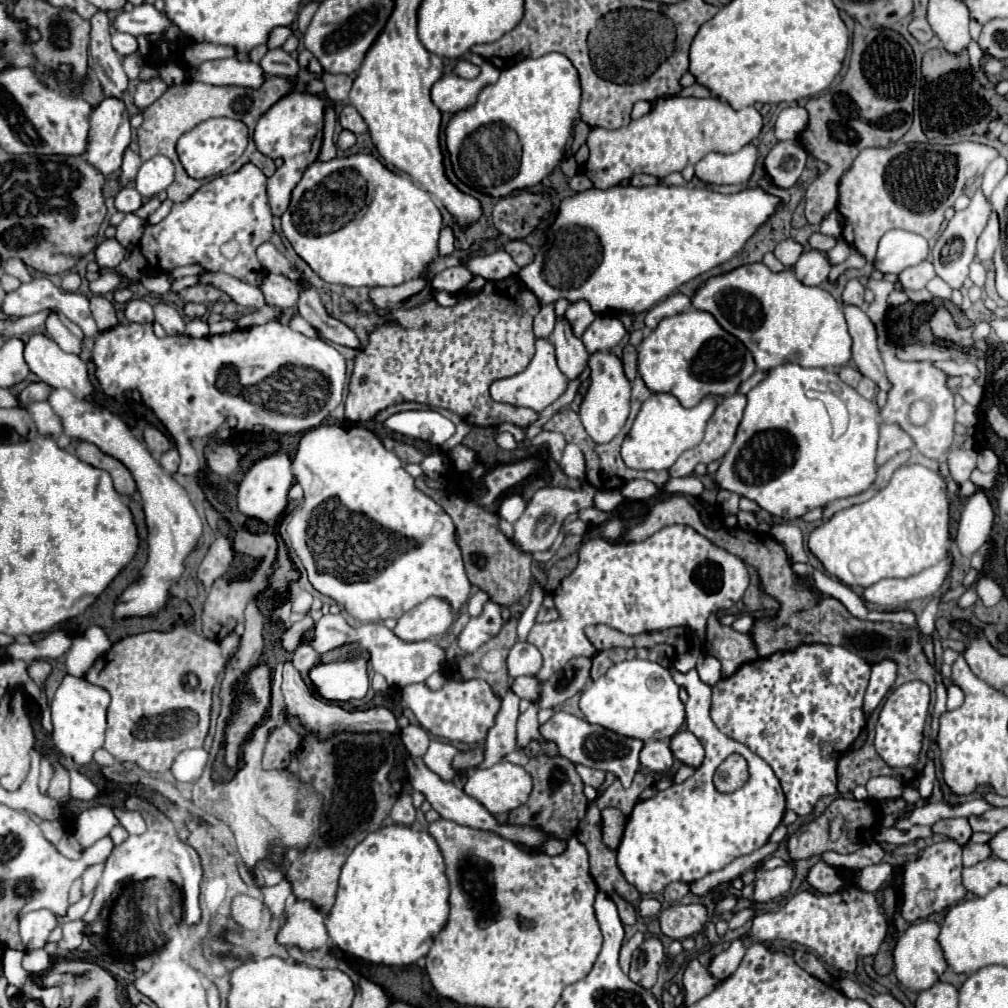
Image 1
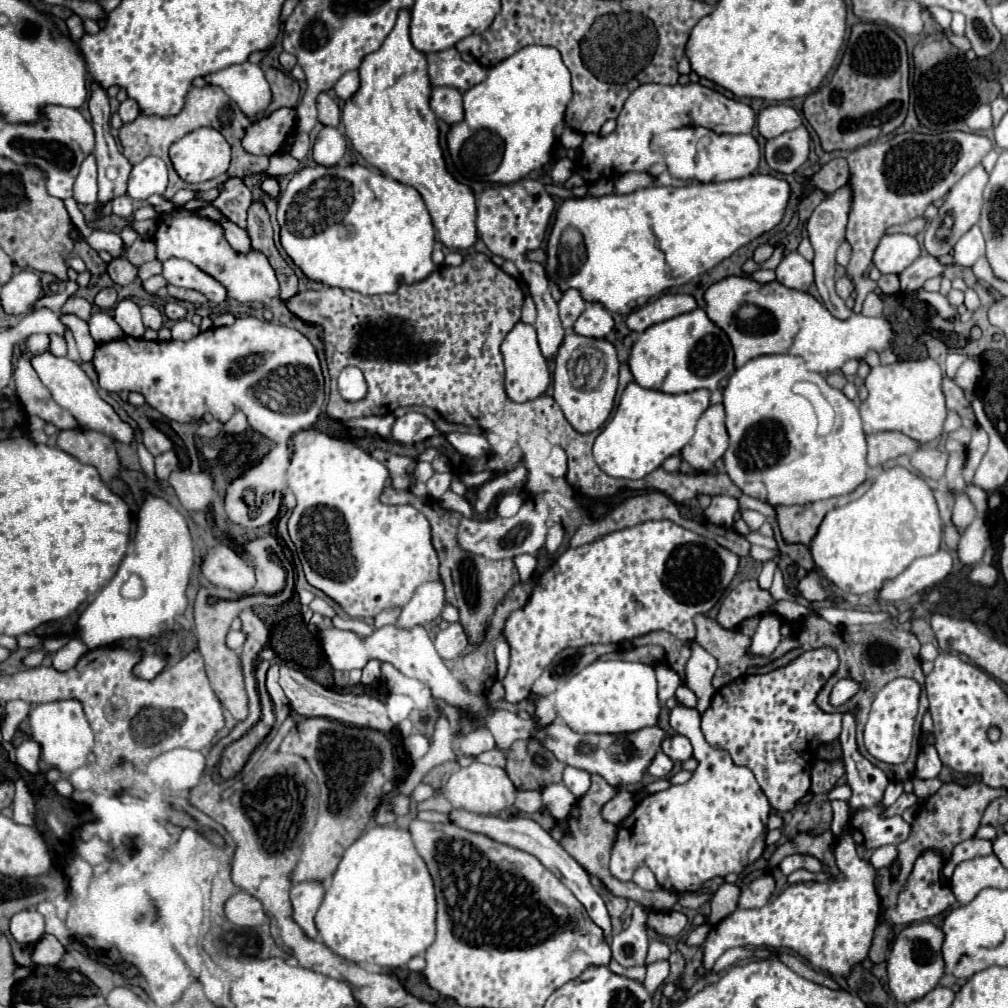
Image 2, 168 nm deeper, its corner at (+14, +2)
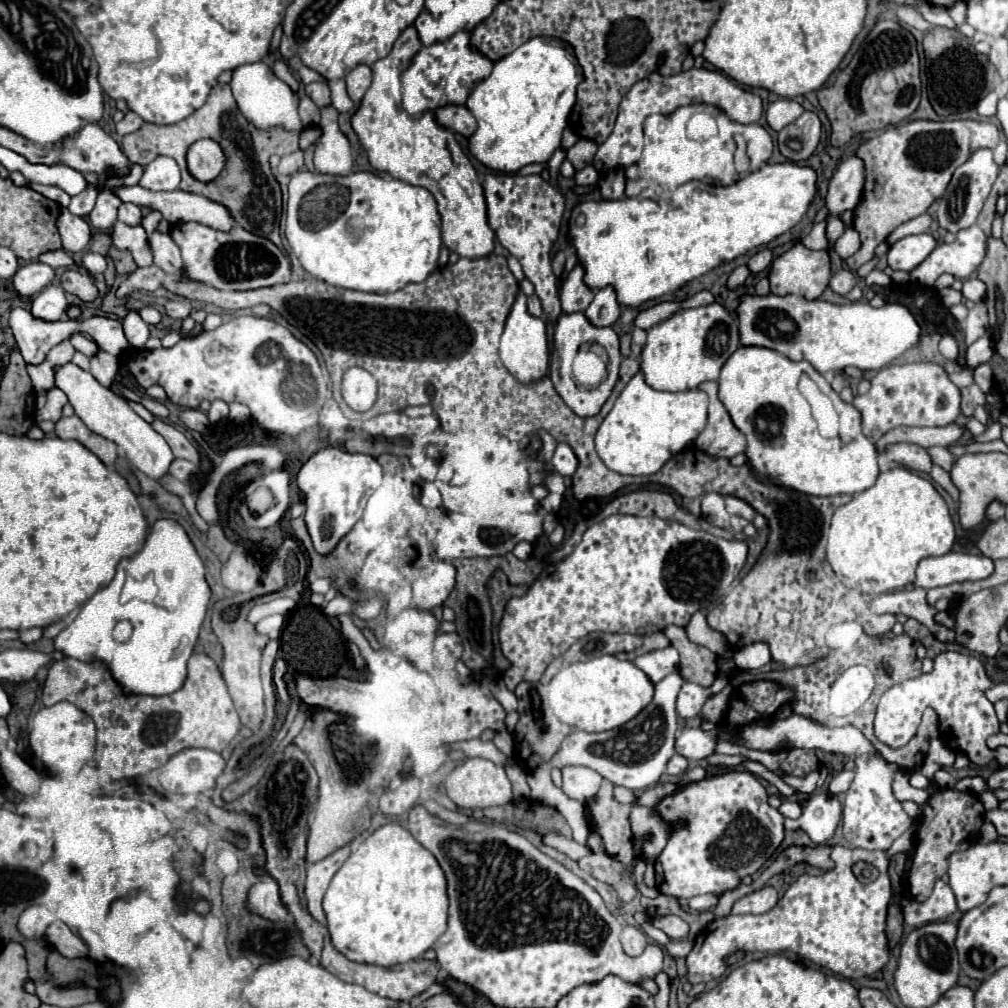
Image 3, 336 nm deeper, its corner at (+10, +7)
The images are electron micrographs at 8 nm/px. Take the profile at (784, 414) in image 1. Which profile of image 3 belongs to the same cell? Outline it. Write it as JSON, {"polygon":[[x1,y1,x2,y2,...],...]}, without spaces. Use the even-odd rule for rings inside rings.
{"polygon":[[740,347,724,363,718,385,720,401,728,409,732,423,746,437,744,453,756,477,766,477,782,487,822,497,840,493,854,495,874,485,878,477,878,453,874,443,862,433,860,411,852,403,842,401,808,361,792,361,766,347],[800,375,812,377,832,397,840,415,840,431,836,437,824,439,818,433,810,405,798,391]]}

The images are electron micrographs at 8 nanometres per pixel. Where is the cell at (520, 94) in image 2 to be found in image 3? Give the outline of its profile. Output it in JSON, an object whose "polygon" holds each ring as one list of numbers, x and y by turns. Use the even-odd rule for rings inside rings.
{"polygon":[[534,37,520,45,514,53,494,63,488,79,480,81,470,93,466,107,476,117,478,129,468,139,470,153,492,171,516,173,530,163,546,163,560,147,562,131,568,126,570,109,576,101,576,87,582,81,580,65,576,63,570,47,554,37]]}

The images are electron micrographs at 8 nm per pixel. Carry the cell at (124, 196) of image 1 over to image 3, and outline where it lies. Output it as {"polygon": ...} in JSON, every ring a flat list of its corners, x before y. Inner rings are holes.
{"polygon":[[122,203,118,209,118,219,128,225,138,225,142,221,142,209,134,203]]}

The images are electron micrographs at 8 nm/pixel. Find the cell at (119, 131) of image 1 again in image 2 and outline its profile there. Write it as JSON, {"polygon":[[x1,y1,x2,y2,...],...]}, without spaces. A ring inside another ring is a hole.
{"polygon":[[88,156,82,162,80,174,74,182,74,200,80,204,94,204,98,194,98,184,96,184,96,158]]}

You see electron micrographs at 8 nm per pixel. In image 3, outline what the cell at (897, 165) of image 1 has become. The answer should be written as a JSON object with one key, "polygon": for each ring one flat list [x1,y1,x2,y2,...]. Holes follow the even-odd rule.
{"polygon":[[908,121,900,127,886,129,878,137,862,143,856,157,864,161,866,185,862,201,854,209,852,227,858,231,862,247,846,259,850,271,874,259,878,243,898,225,926,213,926,209,944,195,954,171,978,149,994,149,1000,131,994,123,974,121]]}

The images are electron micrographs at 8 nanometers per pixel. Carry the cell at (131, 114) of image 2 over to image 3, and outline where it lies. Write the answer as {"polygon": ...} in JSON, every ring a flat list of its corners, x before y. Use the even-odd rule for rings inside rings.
{"polygon":[[128,111,126,115,124,115,124,119,120,121,120,123,116,123,116,131,118,131,118,135,126,135,126,133,134,133,134,131,138,131,140,127,142,127,142,117,138,115,138,113,134,113,134,111]]}

